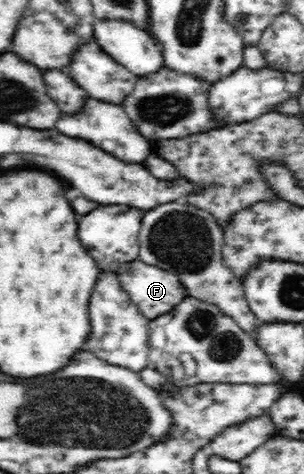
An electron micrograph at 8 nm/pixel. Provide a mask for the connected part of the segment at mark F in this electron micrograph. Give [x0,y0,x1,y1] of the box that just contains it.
[117,258,187,320]

